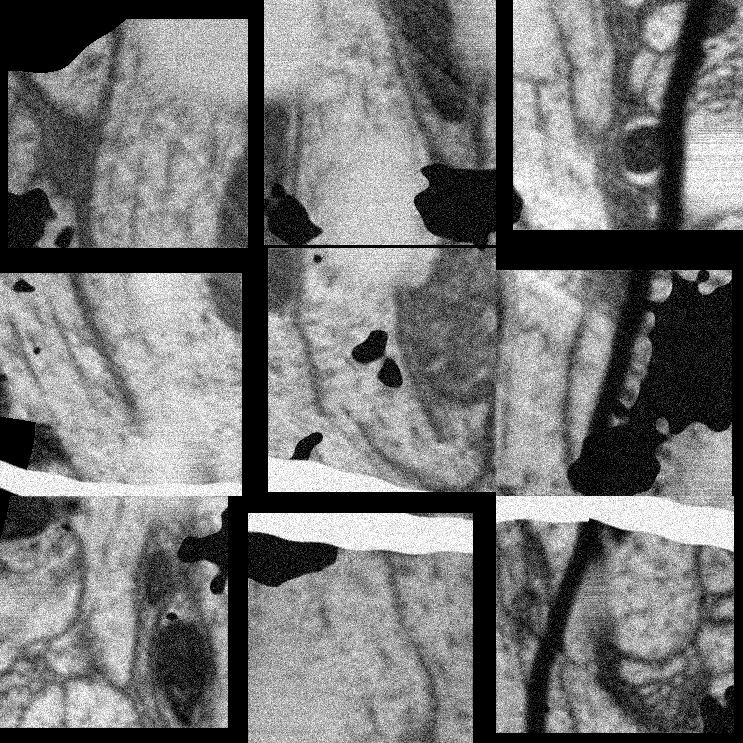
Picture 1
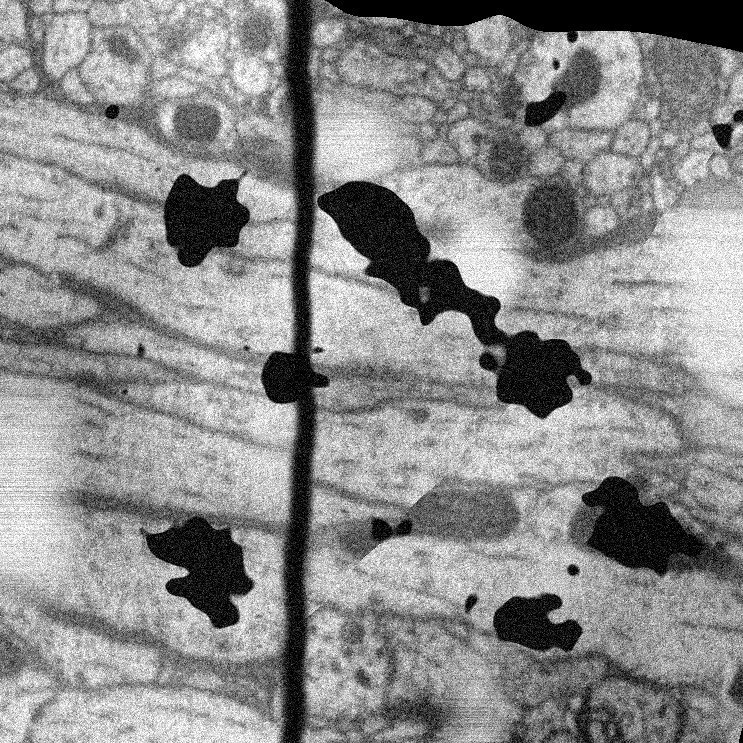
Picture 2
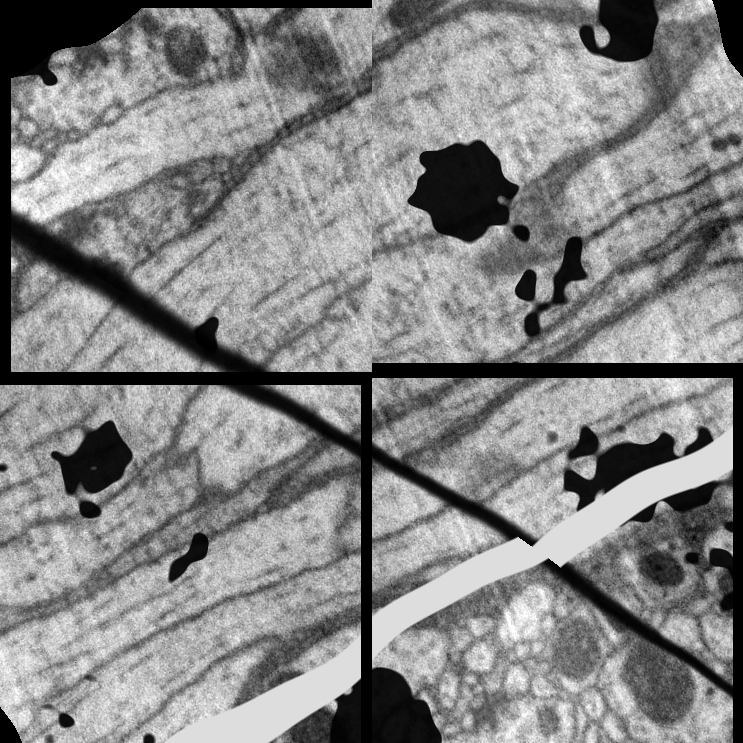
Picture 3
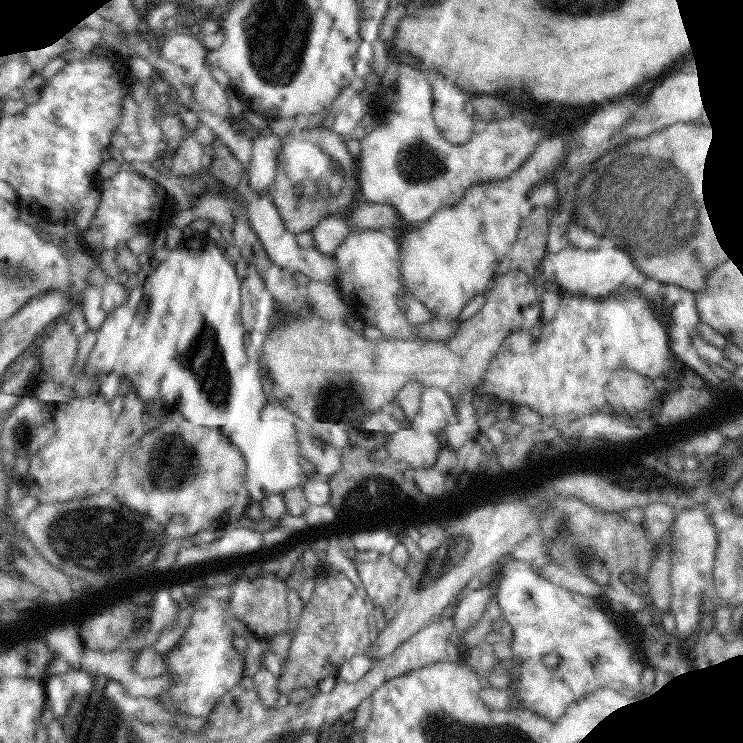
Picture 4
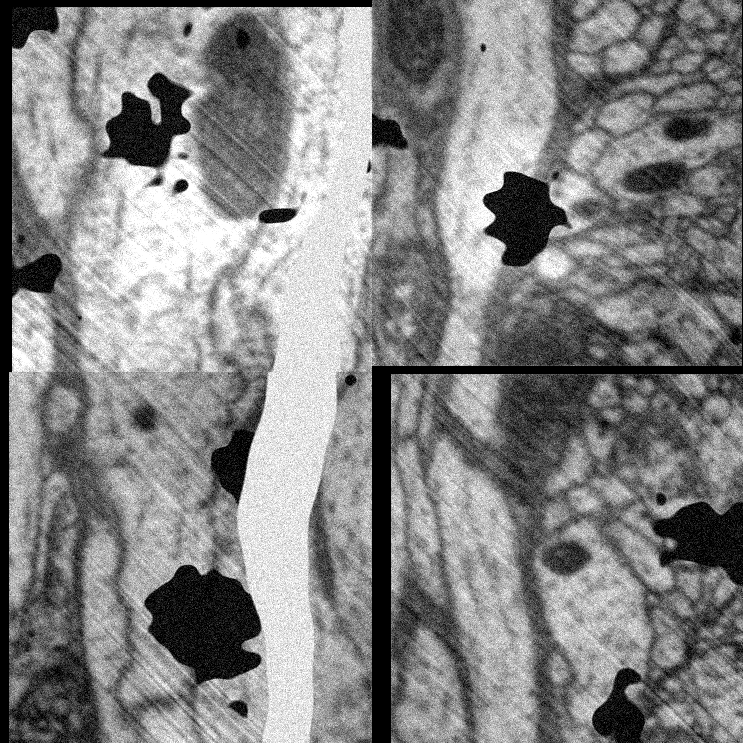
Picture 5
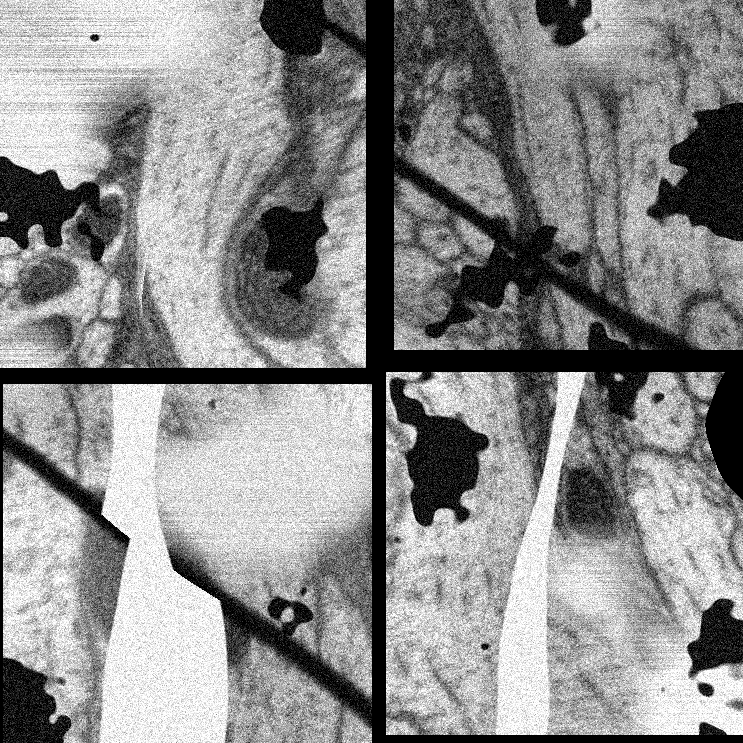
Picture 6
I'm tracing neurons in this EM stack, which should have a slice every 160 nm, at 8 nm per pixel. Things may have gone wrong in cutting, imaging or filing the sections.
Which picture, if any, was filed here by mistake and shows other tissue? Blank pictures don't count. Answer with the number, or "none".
4

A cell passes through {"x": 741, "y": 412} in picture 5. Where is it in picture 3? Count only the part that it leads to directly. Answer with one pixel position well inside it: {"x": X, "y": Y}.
{"x": 516, "y": 740}

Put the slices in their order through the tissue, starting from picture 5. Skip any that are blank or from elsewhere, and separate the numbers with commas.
5, 6, 1, 3, 2

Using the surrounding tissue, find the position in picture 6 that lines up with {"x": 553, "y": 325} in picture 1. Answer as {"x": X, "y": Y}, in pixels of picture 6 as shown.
{"x": 192, "y": 77}

